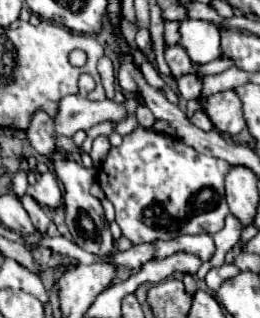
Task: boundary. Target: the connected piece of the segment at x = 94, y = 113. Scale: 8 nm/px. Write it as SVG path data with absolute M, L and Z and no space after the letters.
M67 95L59 103L59 113L55 115L55 131L57 135L71 137L75 131L91 129L97 123L111 121L119 123L129 113L135 113L139 99L135 95L127 95L123 103L115 101L89 101L85 95Z

